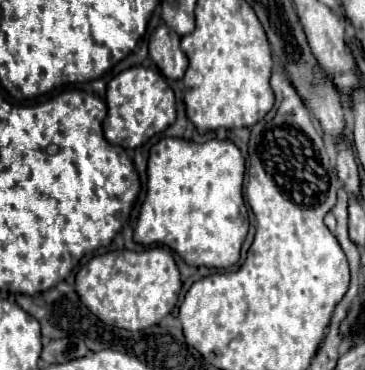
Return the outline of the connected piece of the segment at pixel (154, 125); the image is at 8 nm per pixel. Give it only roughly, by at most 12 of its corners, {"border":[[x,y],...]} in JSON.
{"border":[[143,65],[107,83],[103,133],[135,149],[175,121],[165,77]]}

